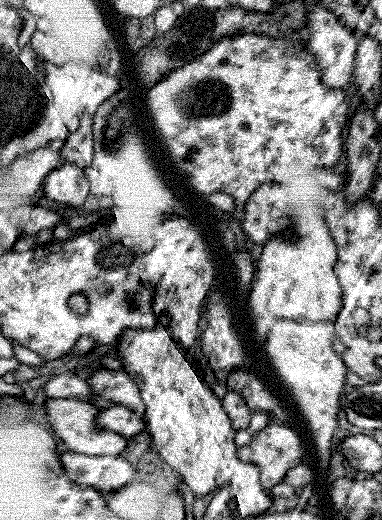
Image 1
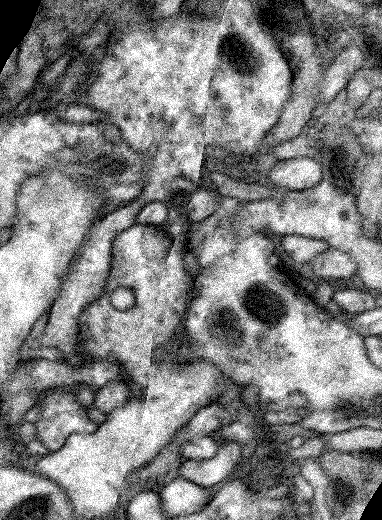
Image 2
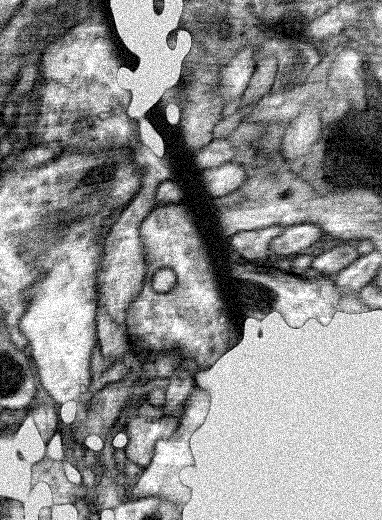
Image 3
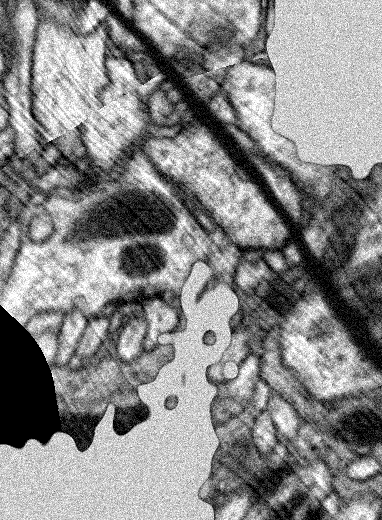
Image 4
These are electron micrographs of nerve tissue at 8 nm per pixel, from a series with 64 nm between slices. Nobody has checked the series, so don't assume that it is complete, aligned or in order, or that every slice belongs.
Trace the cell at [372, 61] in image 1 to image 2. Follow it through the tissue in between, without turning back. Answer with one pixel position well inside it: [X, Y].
[99, 33]

